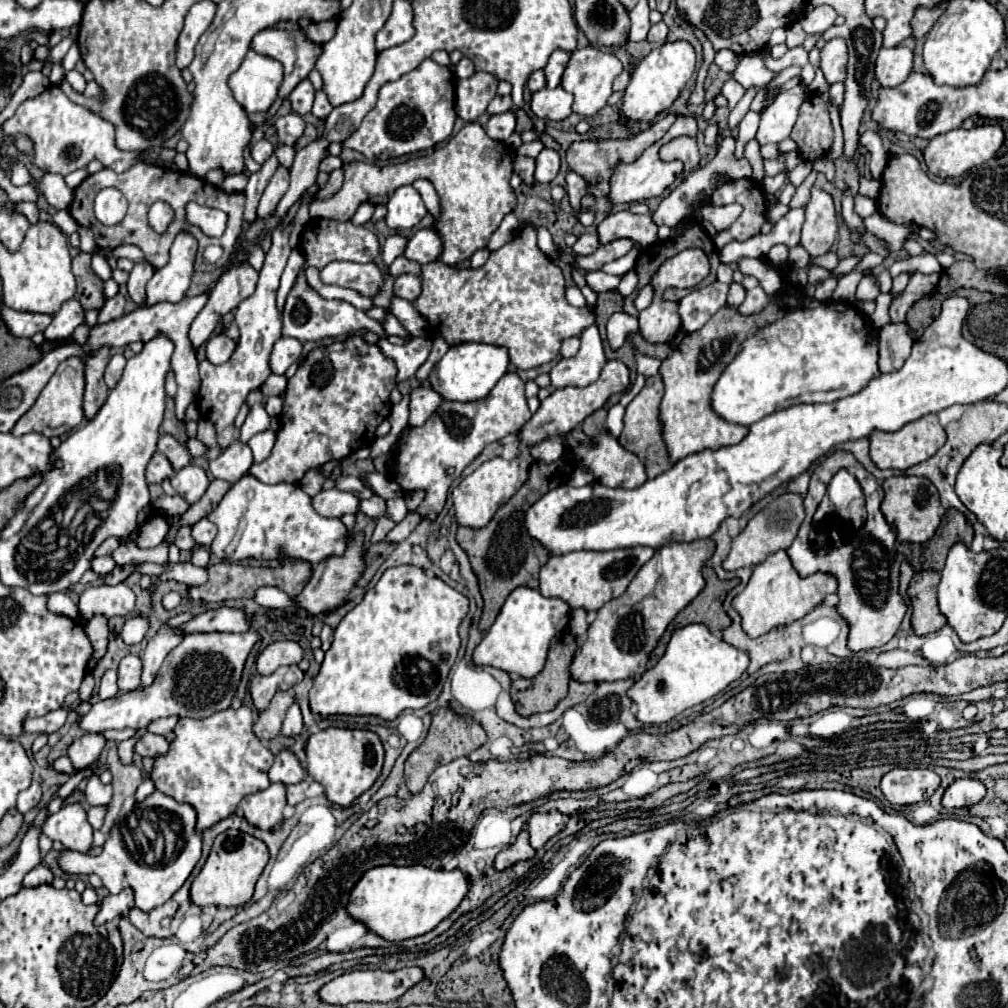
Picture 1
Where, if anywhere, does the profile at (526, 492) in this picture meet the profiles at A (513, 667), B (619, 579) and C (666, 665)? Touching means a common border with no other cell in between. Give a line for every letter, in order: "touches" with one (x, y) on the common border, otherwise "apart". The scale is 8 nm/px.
A: touches (505, 600)
B: touches (539, 571)
C: apart

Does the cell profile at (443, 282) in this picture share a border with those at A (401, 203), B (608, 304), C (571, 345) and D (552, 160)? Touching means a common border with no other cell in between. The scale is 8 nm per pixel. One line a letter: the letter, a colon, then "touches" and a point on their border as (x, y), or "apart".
A: apart
B: touches (594, 313)
C: touches (564, 339)
D: apart

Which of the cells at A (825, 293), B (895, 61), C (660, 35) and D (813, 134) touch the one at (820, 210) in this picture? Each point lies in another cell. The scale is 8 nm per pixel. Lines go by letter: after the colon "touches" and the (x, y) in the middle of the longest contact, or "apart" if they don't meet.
A: apart
B: apart
C: apart
D: apart

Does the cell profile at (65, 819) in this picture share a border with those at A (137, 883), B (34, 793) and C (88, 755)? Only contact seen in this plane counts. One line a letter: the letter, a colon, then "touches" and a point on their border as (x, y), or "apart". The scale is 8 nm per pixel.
A: touches (76, 850)
B: apart
C: apart

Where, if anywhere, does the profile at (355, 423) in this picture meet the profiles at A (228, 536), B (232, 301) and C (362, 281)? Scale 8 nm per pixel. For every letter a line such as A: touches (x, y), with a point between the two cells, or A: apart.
A: touches (272, 483)
B: apart
C: apart

